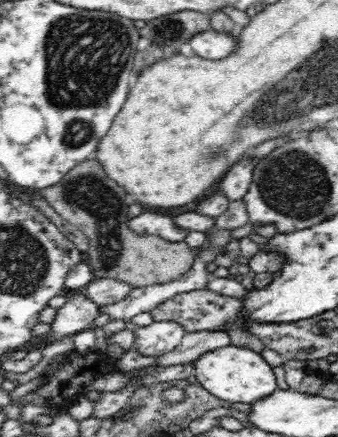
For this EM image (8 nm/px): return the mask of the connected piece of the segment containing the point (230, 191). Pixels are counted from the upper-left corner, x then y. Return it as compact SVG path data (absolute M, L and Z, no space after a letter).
M248 156L234 164L219 182L217 193L225 197L229 203L243 199L250 187L253 167L247 158Z

